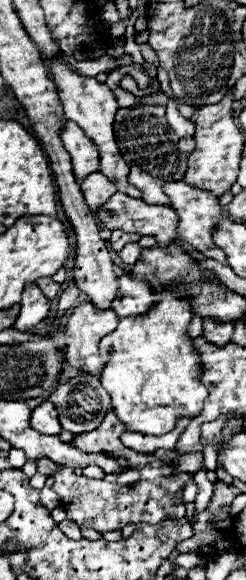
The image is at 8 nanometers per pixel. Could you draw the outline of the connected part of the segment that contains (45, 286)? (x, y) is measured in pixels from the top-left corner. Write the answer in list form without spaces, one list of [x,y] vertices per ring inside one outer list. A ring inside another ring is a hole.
[[[42,278],[42,280],[38,280],[36,282],[38,286],[40,286],[40,290],[50,298],[50,300],[54,300],[56,296],[58,296],[58,292],[60,292],[60,284],[56,284],[52,278]]]

